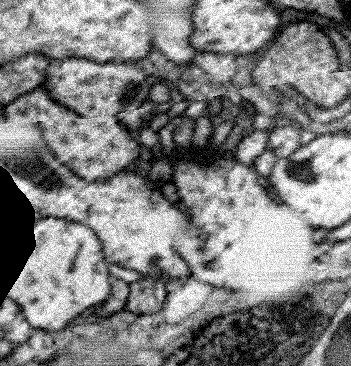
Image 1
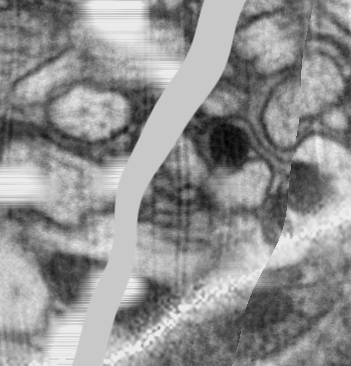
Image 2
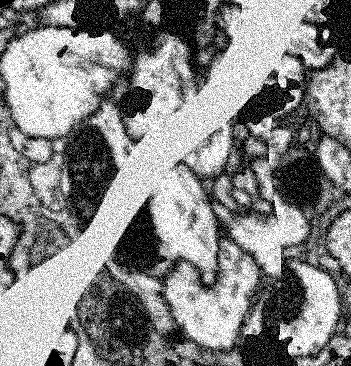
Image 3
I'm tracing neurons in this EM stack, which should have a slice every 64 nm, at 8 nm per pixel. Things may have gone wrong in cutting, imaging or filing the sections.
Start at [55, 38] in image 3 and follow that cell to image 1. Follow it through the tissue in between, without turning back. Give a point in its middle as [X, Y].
[53, 268]

